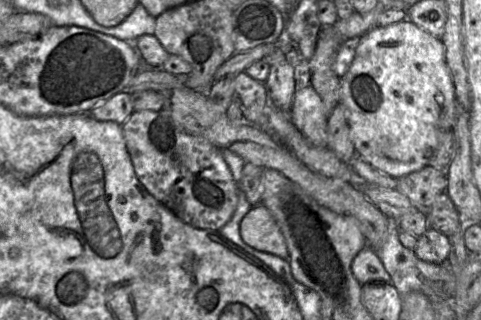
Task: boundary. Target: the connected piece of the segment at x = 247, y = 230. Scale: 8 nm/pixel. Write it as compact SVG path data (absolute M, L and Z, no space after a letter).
M254 205L245 214L240 223L240 236L256 250L288 260L284 236L277 221L264 205Z

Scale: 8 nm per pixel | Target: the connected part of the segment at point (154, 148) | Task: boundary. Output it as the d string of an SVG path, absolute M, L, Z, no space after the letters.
M167 107L159 111L133 111L121 127L138 180L161 204L185 223L201 229L219 231L230 220L237 207L238 183L220 148L202 137L181 130Z

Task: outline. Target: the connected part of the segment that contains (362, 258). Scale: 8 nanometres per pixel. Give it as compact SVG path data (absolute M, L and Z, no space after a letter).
M369 246L364 247L353 259L351 271L361 284L391 283L391 278L384 268L375 250Z

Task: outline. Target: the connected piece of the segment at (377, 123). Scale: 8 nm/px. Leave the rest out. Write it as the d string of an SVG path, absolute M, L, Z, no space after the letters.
M409 19L402 22L393 23L388 26L376 26L359 38L355 58L351 63L347 73L340 81L340 104L343 106L350 127L350 136L353 142L356 155L377 168L379 171L390 175L393 178L400 178L412 172L421 170L429 165L434 158L441 136L448 130L454 128L455 117L455 88L451 73L446 63L445 46L440 38L419 28Z

